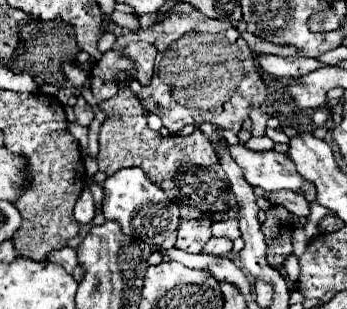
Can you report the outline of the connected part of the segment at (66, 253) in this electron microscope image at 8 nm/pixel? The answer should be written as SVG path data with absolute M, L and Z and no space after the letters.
M63 247L57 251L51 251L49 255L51 263L59 263L67 273L73 273L73 269L77 267L77 257L75 257L75 249L71 247Z

